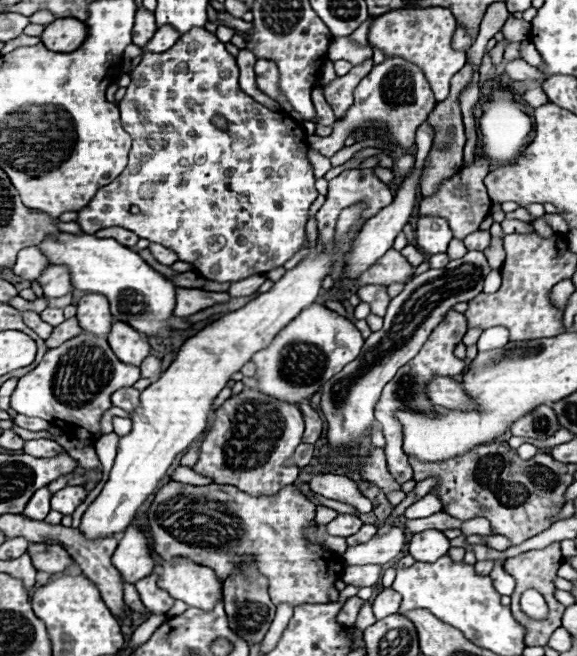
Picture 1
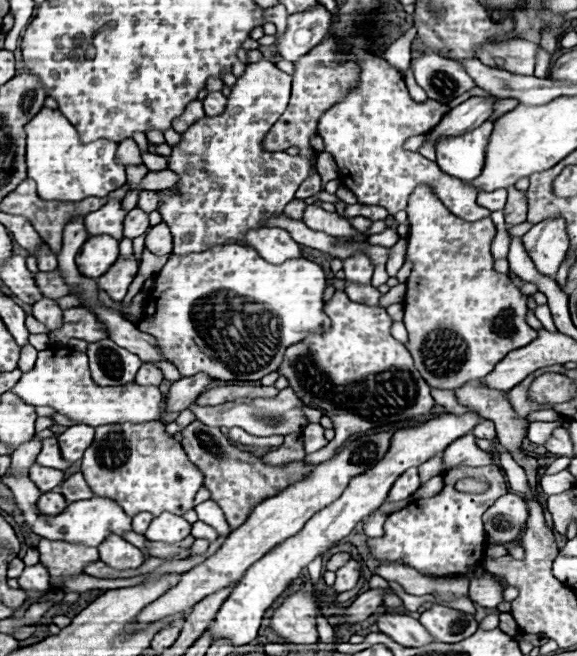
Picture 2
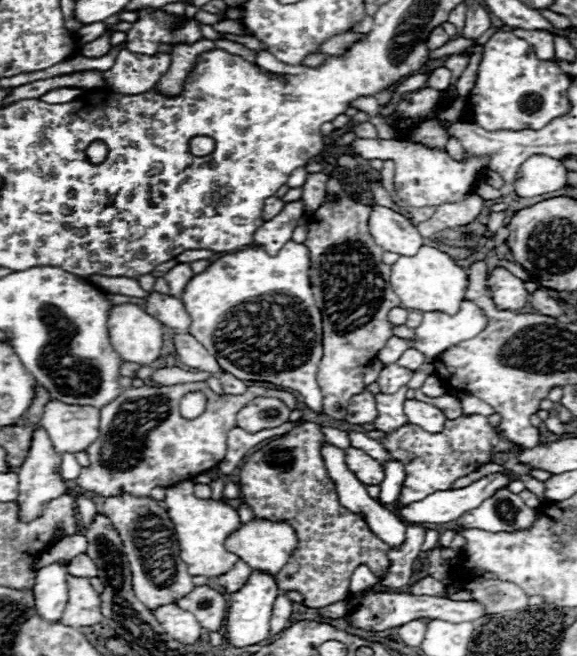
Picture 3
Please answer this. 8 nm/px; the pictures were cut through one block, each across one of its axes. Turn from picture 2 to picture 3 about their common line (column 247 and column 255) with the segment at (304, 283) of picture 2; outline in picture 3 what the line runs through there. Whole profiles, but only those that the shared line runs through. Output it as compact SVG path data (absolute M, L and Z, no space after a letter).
M288 242L276 256L264 252L264 248L246 248L240 252L226 254L212 262L204 272L196 274L180 300L186 304L186 312L192 318L188 334L200 340L208 352L216 354L224 372L240 380L272 382L282 388L298 390L304 396L308 408L316 414L322 412L322 394L316 382L318 364L322 358L322 316L312 296L308 278L310 252L304 244Z

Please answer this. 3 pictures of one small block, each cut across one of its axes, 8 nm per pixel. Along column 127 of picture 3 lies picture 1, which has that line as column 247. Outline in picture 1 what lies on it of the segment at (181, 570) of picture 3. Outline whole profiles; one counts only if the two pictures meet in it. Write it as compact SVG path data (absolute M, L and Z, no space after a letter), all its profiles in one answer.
M168 482L156 492L154 502L150 504L148 532L154 552L164 560L186 556L212 568L222 580L234 570L242 556L252 556L258 570L270 582L268 590L276 606L282 602L292 606L306 602L334 602L338 598L334 580L342 576L344 564L342 556L336 552L304 540L302 528L314 520L314 512L316 504L296 486L284 488L278 496L254 498L224 484L190 486Z

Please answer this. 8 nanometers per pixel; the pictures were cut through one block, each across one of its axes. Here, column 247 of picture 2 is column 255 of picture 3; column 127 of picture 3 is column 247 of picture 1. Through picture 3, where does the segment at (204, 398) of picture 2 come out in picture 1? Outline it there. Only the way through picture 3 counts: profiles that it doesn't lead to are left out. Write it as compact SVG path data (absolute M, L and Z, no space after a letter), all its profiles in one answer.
M244 390L232 398L228 398L218 410L216 410L216 422L212 430L208 432L206 440L200 448L200 458L194 464L194 472L212 478L214 484L230 484L238 490L250 494L250 496L274 496L284 486L294 484L298 478L298 466L286 466L286 462L292 458L296 446L302 442L304 432L304 420L300 414L298 404L278 404L278 400L270 402L270 396L260 396L256 390Z

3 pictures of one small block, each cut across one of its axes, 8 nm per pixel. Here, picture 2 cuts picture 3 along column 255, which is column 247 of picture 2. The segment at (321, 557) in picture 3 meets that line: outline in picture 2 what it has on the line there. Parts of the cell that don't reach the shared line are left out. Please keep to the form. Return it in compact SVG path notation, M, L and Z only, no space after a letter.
M194 420L182 430L182 446L188 458L204 472L204 486L210 490L212 500L226 514L226 520L232 530L236 530L248 518L254 504L276 496L290 484L302 480L314 468L306 466L302 460L280 468L264 466L260 458L252 456L250 452L240 452L234 444L228 442L228 438L218 428L206 428L206 424L202 424L200 420Z

